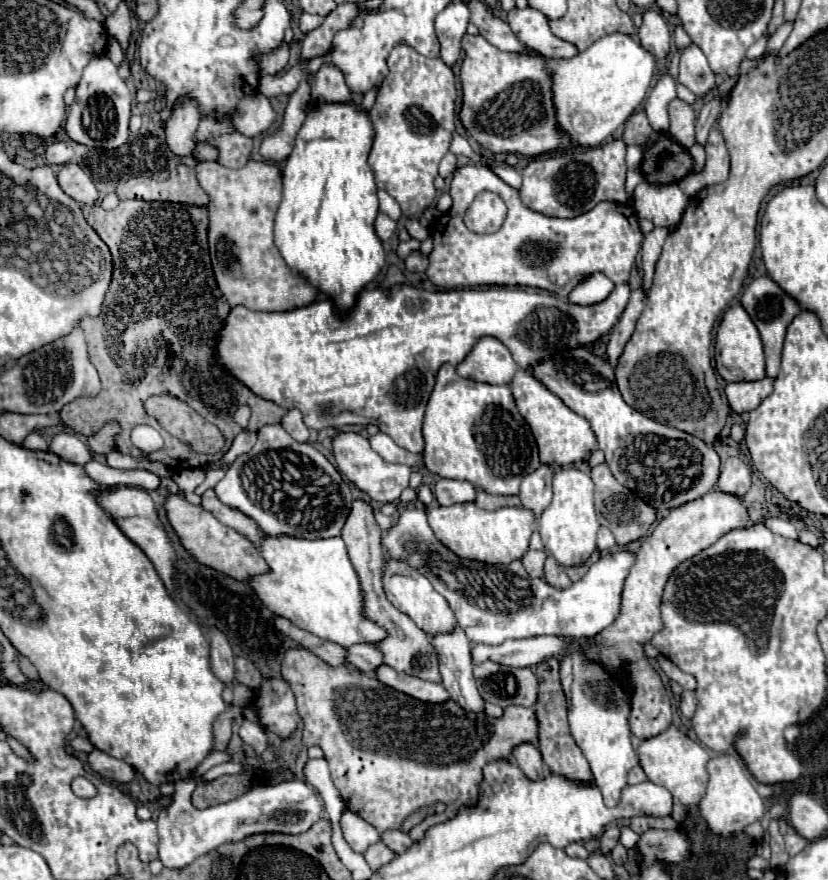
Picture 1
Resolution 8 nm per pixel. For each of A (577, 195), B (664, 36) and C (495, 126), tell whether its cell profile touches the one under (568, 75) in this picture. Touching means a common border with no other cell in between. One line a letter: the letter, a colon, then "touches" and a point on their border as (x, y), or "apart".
A: touches (593, 147)
B: touches (648, 51)
C: touches (553, 103)

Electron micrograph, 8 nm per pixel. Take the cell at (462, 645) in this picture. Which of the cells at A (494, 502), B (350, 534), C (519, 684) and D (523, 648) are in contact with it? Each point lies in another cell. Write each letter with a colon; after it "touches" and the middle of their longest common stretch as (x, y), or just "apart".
A: apart
B: touches (435, 657)
C: touches (476, 684)
D: touches (470, 655)

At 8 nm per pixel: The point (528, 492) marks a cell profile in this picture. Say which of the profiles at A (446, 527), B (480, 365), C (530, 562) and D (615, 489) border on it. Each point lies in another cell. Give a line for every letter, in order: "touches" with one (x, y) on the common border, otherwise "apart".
A: touches (530, 511)
B: apart
C: apart
D: apart

